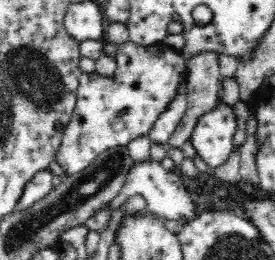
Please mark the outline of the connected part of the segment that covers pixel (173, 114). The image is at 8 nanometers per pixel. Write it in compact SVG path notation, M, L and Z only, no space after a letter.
M182 86L180 92L176 95L176 98L166 109L166 112L160 114L155 120L151 131L147 134L153 143L167 146L167 142L170 140L172 133L178 128L178 125L186 112L186 94L187 86Z

